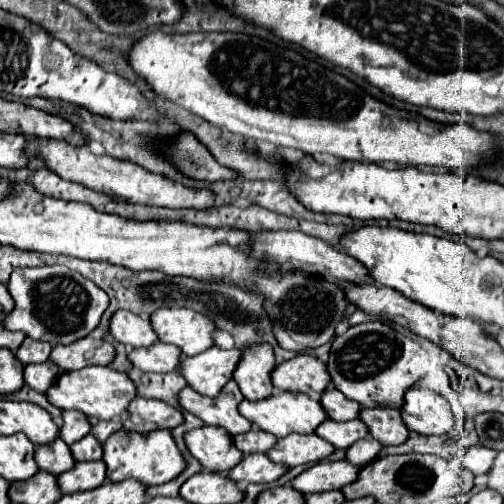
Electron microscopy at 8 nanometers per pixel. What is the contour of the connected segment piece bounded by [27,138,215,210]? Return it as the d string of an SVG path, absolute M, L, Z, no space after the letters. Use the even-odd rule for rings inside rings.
M29 138L27 150L29 150L29 154L37 154L37 156L41 154L45 166L49 170L57 172L63 180L79 182L79 184L83 184L95 192L103 192L115 200L125 200L131 204L165 206L165 208L195 208L195 210L209 210L209 206L215 206L215 194L211 190L187 188L171 178L149 172L135 162L117 160L113 156L95 156L89 150L89 146L71 146L63 140Z

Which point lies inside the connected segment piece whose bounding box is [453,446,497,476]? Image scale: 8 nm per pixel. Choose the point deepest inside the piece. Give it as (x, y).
(478, 459)

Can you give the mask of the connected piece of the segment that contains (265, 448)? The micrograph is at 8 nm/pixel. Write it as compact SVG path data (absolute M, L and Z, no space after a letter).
M253 428L253 430L247 432L247 434L235 436L233 442L235 442L235 446L237 446L243 454L253 454L253 452L269 452L269 450L275 446L277 438L275 438L273 434L269 434L269 432L263 432L263 430Z

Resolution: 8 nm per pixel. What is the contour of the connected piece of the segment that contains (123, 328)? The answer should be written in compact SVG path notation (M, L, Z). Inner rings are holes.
M117 310L111 318L111 334L121 344L133 344L135 348L151 346L155 344L157 332L153 330L149 320L143 320L141 316L129 312L129 310Z

